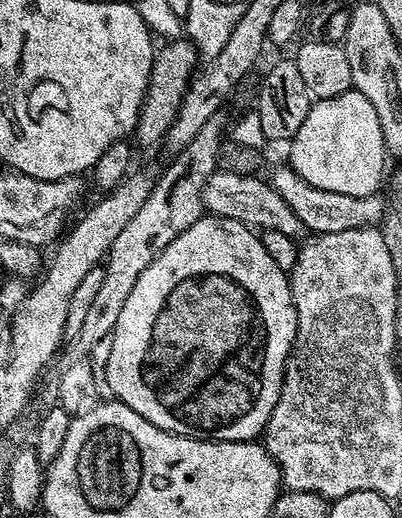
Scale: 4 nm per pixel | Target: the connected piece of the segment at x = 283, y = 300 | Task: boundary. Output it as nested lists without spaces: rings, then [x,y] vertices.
[[[208,214],[206,217],[199,219],[189,229],[185,229],[185,233],[181,233],[181,237],[177,237],[177,241],[173,241],[173,245],[169,245],[165,251],[161,252],[157,257],[157,261],[153,261],[153,265],[149,269],[145,269],[145,273],[141,273],[141,277],[137,277],[137,285],[133,285],[133,293],[129,293],[129,297],[121,309],[121,317],[117,317],[117,325],[110,337],[111,348],[109,349],[107,376],[109,377],[111,394],[118,402],[129,405],[129,409],[141,413],[141,417],[145,417],[145,421],[149,421],[161,429],[170,431],[172,435],[188,435],[191,439],[220,439],[221,441],[233,441],[234,443],[255,441],[262,436],[265,420],[273,413],[273,405],[277,405],[277,399],[283,388],[283,370],[287,368],[287,358],[291,355],[291,346],[295,340],[296,333],[297,313],[293,305],[293,297],[291,296],[291,281],[288,272],[282,271],[282,269],[273,262],[273,257],[269,257],[269,253],[265,253],[265,245],[263,244],[262,238],[260,238],[252,228],[246,227],[241,221],[223,219],[219,215]]]

